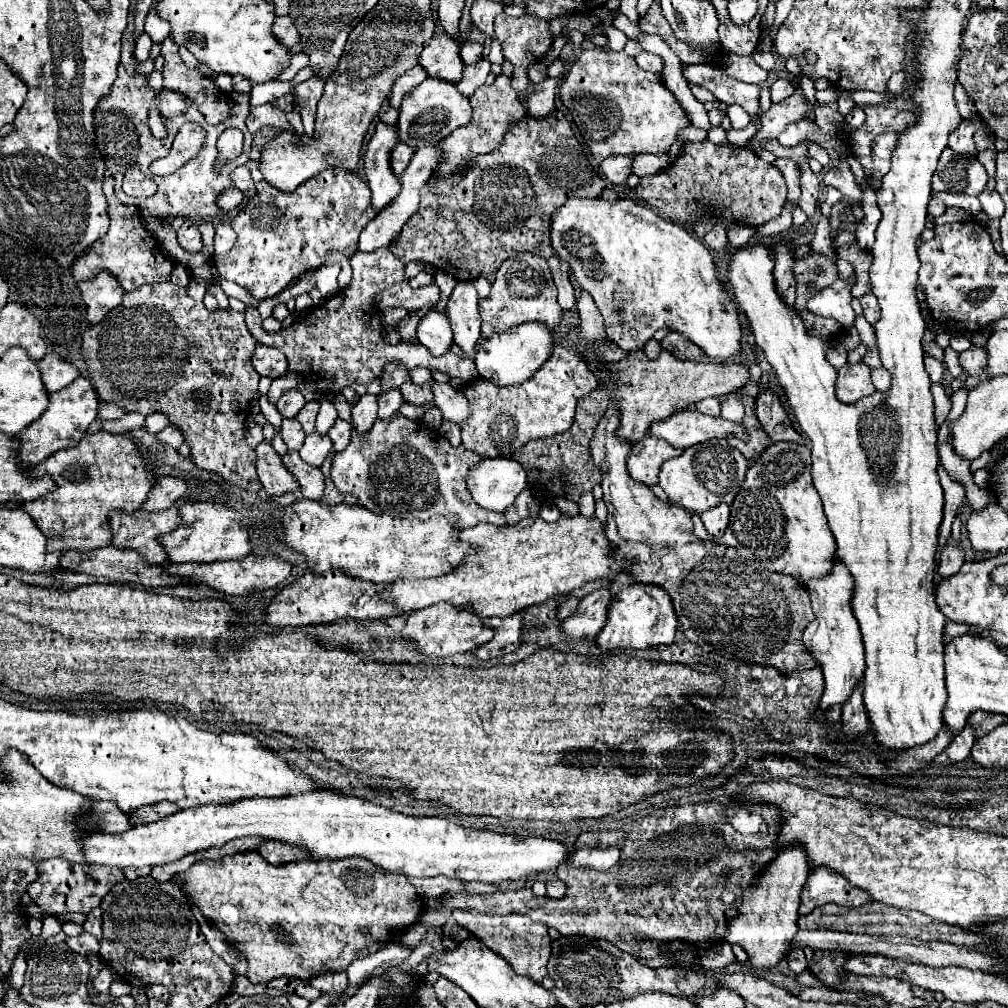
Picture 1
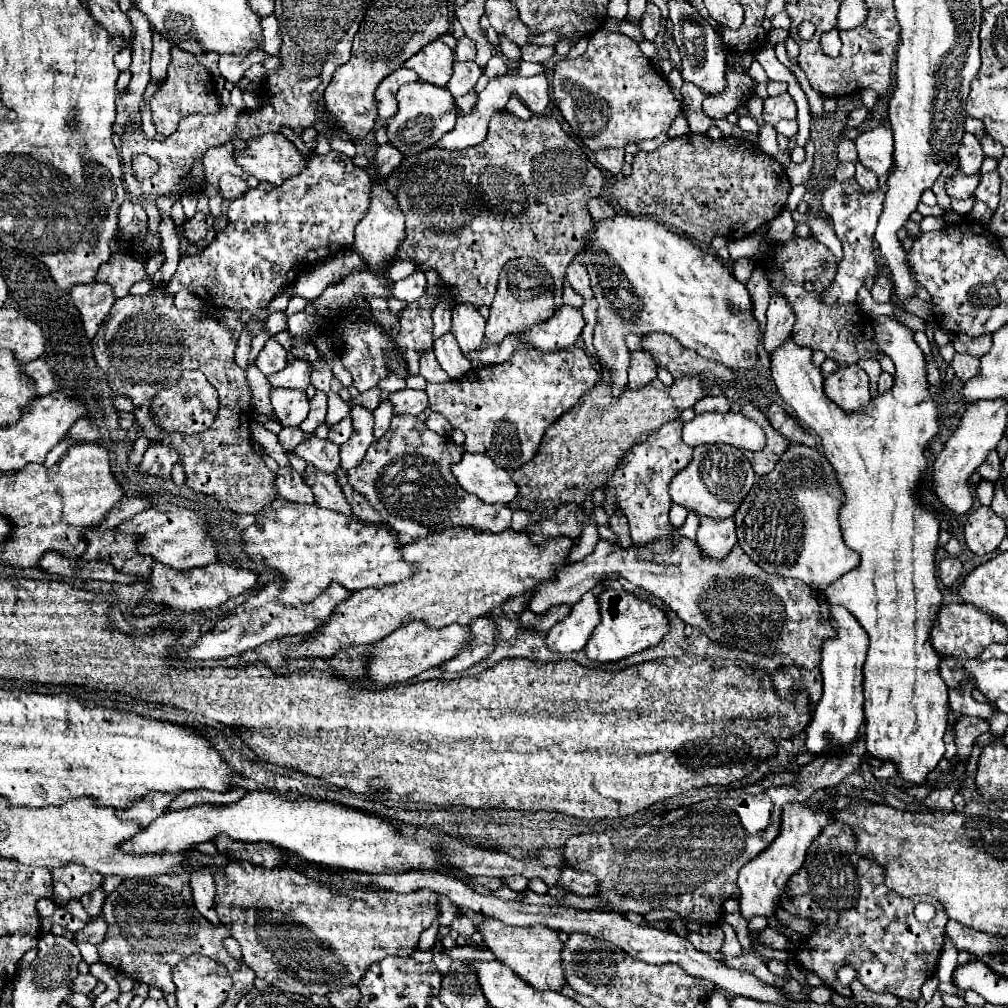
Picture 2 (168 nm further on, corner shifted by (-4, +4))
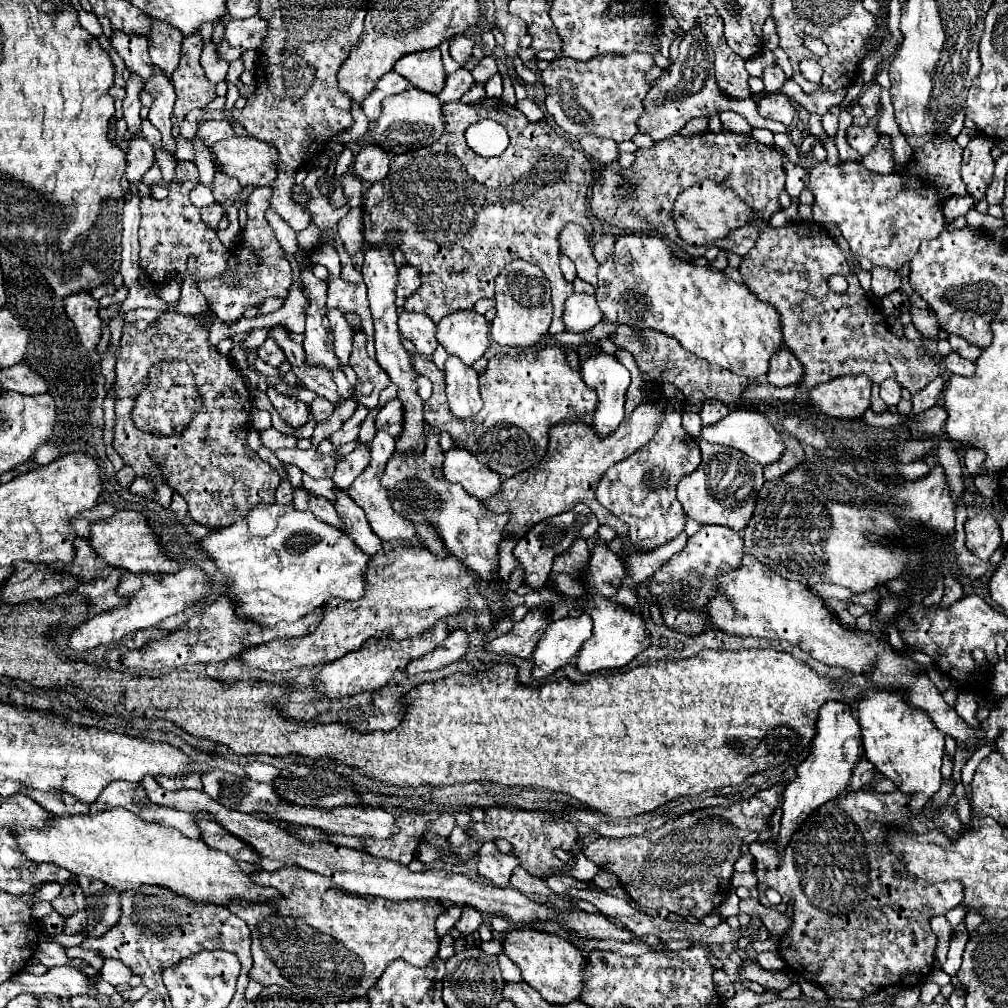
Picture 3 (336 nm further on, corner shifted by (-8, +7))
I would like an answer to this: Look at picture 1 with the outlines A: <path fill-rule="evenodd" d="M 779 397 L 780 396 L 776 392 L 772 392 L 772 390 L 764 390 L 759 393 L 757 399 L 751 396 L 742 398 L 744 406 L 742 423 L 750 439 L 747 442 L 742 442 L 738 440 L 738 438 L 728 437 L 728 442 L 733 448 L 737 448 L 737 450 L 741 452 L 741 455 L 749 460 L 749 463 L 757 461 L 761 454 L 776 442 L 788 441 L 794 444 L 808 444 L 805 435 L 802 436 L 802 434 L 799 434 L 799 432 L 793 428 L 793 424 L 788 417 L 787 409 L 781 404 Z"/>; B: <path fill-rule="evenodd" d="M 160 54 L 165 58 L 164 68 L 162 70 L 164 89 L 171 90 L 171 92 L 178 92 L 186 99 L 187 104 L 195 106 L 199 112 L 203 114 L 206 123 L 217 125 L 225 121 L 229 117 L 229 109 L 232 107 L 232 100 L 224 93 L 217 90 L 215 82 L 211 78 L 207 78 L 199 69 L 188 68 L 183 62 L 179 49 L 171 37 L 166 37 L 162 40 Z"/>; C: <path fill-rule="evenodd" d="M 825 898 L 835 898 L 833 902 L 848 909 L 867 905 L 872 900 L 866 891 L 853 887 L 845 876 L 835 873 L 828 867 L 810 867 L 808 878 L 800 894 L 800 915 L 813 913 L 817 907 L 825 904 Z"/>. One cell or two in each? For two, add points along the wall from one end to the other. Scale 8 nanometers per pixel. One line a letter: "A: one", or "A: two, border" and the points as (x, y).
A: two, border (756, 399), (754, 401), (756, 418), (762, 429), (774, 442)
B: one
C: one

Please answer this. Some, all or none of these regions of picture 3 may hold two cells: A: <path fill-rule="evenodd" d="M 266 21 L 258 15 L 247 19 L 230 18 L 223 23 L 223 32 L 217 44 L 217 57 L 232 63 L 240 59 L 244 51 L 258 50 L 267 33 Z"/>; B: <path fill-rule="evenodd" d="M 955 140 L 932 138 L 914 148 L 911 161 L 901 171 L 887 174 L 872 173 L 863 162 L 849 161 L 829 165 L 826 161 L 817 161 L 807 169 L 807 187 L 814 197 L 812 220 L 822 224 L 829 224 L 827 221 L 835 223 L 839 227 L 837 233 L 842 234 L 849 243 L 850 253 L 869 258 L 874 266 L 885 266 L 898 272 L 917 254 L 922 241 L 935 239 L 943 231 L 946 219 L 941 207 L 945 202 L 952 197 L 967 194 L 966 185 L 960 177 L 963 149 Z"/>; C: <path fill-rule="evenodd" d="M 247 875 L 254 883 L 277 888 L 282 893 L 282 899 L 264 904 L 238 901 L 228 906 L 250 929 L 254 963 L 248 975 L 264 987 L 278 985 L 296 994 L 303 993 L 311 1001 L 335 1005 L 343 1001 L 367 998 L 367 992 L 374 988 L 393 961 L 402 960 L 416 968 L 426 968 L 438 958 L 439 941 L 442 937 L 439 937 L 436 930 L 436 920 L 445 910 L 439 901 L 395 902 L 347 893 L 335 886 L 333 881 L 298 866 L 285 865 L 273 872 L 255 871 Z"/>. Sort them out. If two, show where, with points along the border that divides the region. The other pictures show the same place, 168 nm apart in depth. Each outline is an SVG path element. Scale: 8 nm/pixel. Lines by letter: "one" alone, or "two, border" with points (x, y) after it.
A: one
B: one
C: one

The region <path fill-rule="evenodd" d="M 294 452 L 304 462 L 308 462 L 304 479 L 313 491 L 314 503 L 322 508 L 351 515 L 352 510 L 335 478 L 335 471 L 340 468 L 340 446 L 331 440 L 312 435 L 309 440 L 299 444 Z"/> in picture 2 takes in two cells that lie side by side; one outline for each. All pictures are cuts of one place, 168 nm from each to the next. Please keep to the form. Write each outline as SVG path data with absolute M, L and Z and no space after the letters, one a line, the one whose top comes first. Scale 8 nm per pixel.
M312 435L309 440L304 440L299 444L294 452L301 456L304 462L313 464L320 472L333 474L340 468L340 446L331 440Z
M307 464L304 470L304 479L314 494L314 503L335 512L351 515L352 510L345 499L341 485L335 473L326 474L315 469L313 464Z

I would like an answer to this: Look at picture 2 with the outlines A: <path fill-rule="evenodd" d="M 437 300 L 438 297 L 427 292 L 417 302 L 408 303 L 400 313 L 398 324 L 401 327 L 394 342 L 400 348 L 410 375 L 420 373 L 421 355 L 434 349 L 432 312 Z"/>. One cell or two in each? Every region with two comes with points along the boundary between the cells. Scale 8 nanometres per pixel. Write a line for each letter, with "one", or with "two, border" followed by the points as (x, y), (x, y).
A: one

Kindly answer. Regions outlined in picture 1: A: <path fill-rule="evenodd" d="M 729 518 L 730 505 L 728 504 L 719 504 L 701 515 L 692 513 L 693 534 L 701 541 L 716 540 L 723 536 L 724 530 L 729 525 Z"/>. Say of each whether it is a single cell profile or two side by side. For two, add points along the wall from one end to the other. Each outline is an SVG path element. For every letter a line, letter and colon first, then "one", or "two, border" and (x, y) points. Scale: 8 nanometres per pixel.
A: two, border (700, 515), (699, 518), (705, 531), (713, 539)

